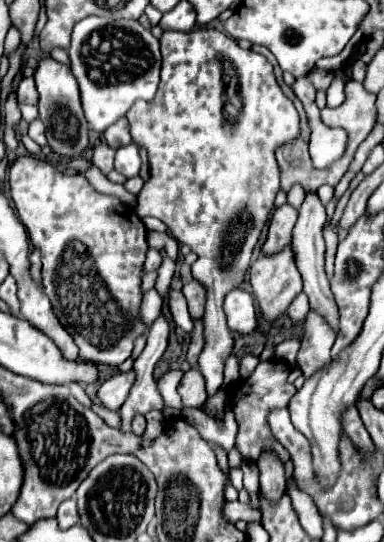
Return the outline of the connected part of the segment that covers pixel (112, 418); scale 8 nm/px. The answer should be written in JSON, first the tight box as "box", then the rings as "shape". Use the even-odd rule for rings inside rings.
{"box":[91,404,121,428],"shape":[[[92,404],[91,410],[93,410],[96,414],[98,414],[106,424],[113,428],[120,428],[121,420],[120,420],[120,412],[112,412],[107,408],[104,408],[102,405]]]}

